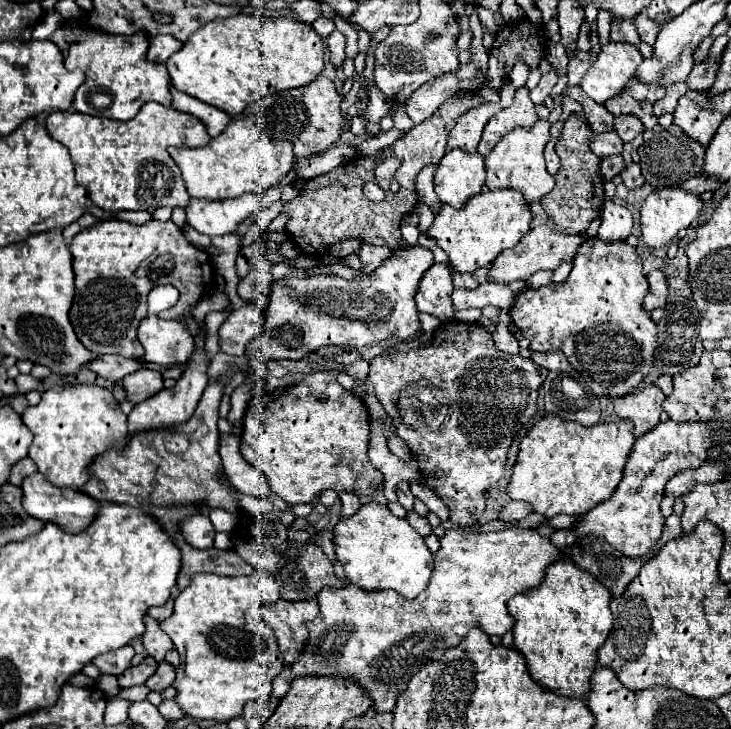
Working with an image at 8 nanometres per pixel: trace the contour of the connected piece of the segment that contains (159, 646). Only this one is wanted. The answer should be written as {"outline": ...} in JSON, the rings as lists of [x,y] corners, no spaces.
{"outline":[[[148,617],[148,623],[146,623],[146,633],[142,635],[142,641],[144,641],[144,647],[146,647],[146,653],[150,657],[154,657],[156,661],[164,661],[166,653],[170,649],[174,649],[174,643],[168,639],[168,635],[164,635],[164,631],[160,629],[160,621]]]}

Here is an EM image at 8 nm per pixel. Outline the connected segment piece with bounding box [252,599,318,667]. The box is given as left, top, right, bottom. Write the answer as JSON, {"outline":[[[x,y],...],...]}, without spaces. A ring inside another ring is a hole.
{"outline":[[[280,599],[272,605],[254,607],[252,615],[256,619],[262,617],[274,629],[280,651],[284,655],[284,665],[292,667],[292,663],[296,663],[296,659],[300,657],[306,645],[308,639],[306,623],[318,615],[318,603],[316,599],[308,599],[300,603],[288,603]]]}

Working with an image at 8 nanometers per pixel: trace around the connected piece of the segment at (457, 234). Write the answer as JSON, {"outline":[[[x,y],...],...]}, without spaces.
{"outline":[[[496,189],[474,195],[462,209],[442,205],[440,215],[426,233],[448,255],[448,265],[452,271],[474,273],[480,267],[490,267],[504,249],[516,247],[528,233],[530,223],[532,213],[524,203],[524,197],[512,189]]]}

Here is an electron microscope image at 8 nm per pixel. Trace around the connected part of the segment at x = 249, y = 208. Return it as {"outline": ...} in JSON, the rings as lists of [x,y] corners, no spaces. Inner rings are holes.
{"outline":[[[272,187],[266,195],[242,195],[240,199],[226,199],[224,203],[200,203],[192,199],[188,205],[188,223],[204,235],[228,235],[238,229],[238,225],[252,213],[280,201],[282,189]]]}

